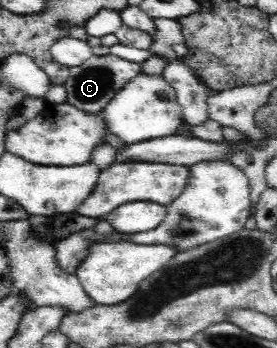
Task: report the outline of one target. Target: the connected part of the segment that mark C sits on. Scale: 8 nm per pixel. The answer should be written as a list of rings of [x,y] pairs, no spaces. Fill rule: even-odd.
[[[113,54],[106,56],[92,55],[83,64],[69,68],[70,75],[65,81],[67,90],[66,102],[73,104],[84,112],[99,113],[103,108],[107,108],[110,100],[116,95],[118,90],[129,80],[135,78],[141,72],[141,65],[129,60],[123,60]]]

